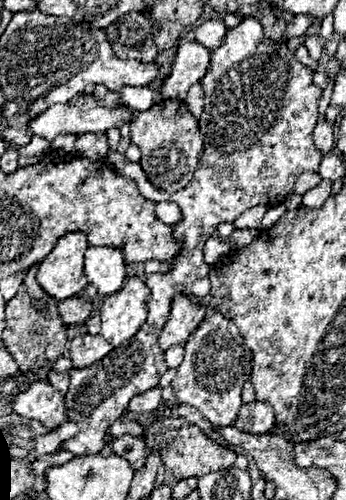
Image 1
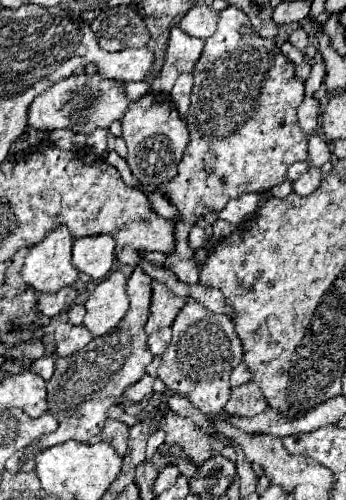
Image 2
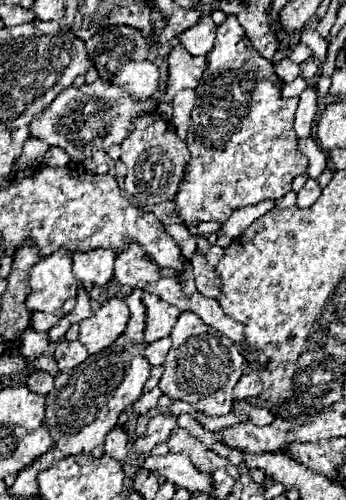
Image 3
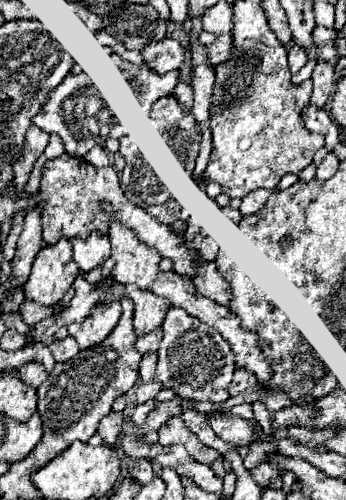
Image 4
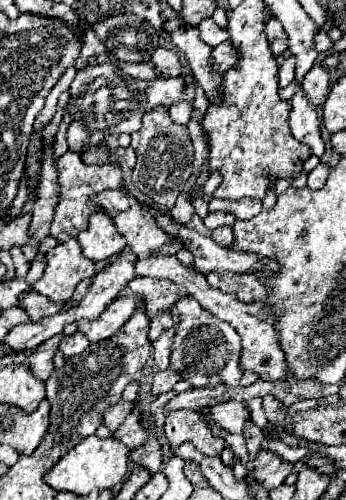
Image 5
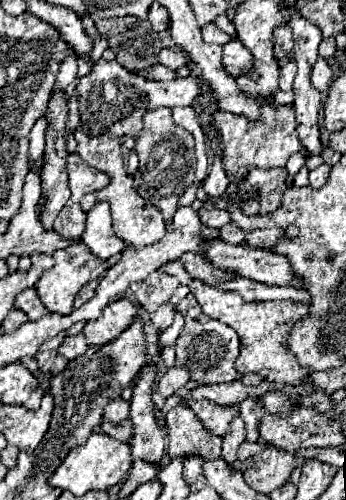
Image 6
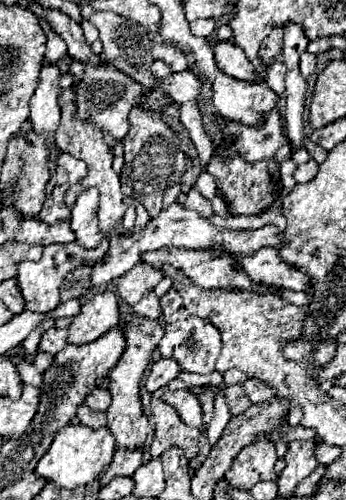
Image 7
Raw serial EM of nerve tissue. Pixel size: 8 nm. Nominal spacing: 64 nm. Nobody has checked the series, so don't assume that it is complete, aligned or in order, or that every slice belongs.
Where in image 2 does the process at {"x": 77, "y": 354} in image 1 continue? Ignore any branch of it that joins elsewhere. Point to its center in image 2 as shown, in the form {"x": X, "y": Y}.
{"x": 70, "y": 339}

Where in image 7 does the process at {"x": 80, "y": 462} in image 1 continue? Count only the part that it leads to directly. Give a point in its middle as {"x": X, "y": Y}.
{"x": 79, "y": 453}

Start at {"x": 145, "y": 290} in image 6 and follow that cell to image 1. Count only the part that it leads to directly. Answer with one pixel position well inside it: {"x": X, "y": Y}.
{"x": 184, "y": 317}

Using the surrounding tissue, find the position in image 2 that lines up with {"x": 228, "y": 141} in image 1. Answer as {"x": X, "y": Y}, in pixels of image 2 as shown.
{"x": 212, "y": 130}

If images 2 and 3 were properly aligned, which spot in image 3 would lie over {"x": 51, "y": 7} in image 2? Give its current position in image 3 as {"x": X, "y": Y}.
{"x": 46, "y": 23}

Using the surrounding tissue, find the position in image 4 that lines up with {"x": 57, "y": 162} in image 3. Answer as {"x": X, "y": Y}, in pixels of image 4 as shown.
{"x": 57, "y": 150}

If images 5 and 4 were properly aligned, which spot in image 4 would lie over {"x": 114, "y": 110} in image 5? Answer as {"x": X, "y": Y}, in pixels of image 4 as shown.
{"x": 106, "y": 117}

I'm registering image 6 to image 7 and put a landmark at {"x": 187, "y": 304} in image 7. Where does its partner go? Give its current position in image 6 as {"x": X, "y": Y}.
{"x": 204, "y": 309}

